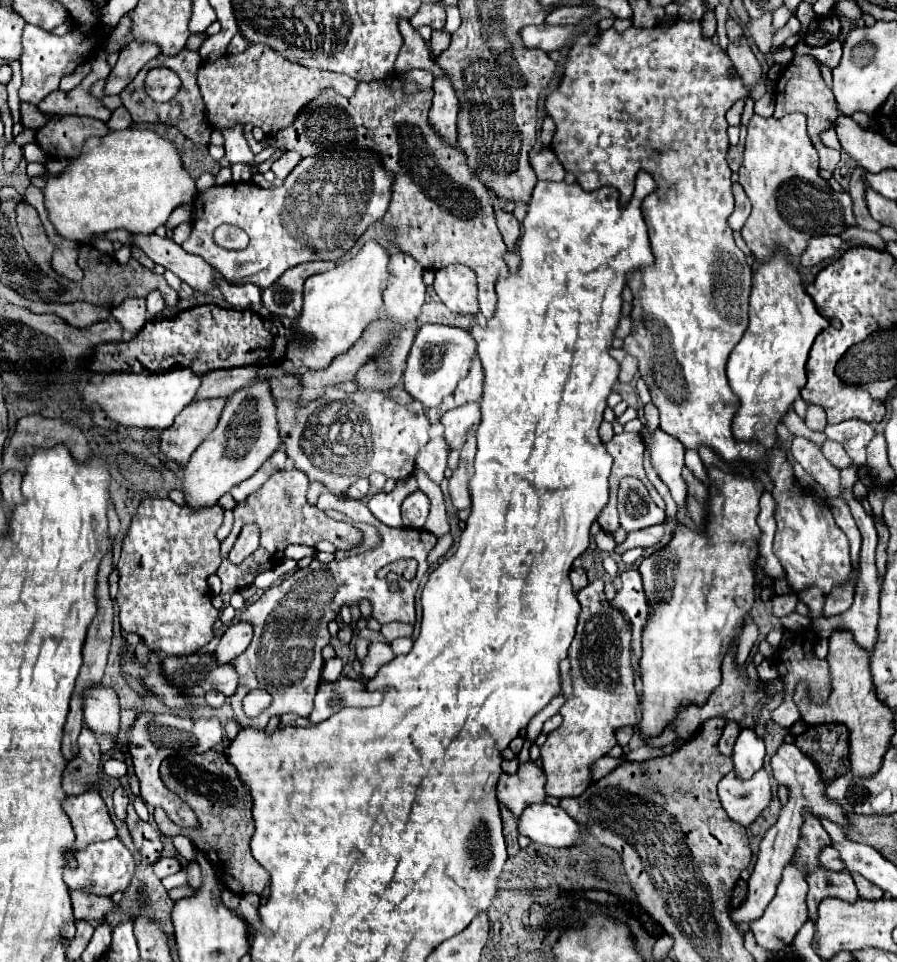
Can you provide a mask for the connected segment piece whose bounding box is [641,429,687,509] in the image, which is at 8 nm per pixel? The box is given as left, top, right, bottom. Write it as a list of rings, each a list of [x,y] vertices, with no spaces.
[[[643,429],[641,435],[645,437],[649,449],[651,449],[651,463],[661,481],[669,487],[675,503],[679,509],[687,509],[687,483],[681,475],[683,471],[683,455],[685,447],[679,439],[667,435],[665,431],[657,429],[651,437]]]

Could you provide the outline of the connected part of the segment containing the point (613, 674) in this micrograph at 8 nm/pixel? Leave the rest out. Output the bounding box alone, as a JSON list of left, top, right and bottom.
[541,581,637,799]

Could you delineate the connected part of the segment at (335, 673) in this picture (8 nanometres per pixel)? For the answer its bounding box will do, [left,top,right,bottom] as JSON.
[323,657,343,681]

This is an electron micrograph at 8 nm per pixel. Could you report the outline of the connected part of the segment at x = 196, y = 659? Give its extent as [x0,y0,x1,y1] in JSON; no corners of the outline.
[159,653,239,697]

